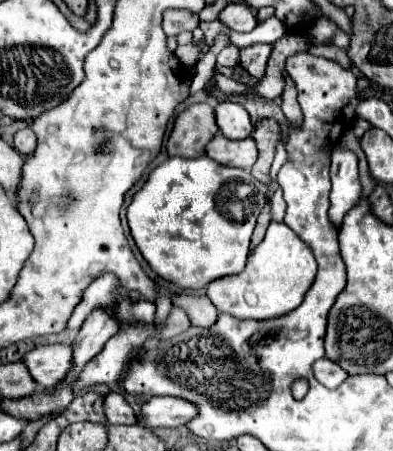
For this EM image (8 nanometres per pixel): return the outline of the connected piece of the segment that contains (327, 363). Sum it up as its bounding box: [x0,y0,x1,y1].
[314,357,348,389]

